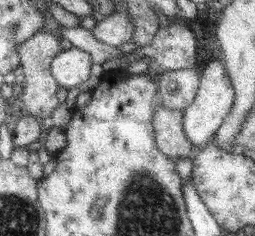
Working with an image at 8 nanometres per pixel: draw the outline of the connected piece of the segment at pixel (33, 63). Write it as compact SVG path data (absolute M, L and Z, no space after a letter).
M41 30L32 38L17 45L17 52L21 59L20 67L24 71L23 90L17 106L23 113L33 115L40 120L51 117L54 108L59 104L59 86L51 75L50 65L54 56L61 50L59 39Z

